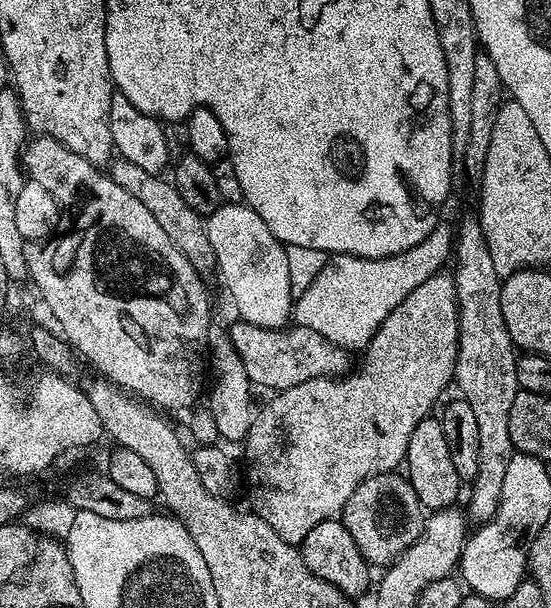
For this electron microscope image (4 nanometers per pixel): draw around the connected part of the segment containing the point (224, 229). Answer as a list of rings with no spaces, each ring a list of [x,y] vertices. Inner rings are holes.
[[[222,203],[214,213],[208,214],[205,222],[209,242],[214,248],[217,260],[216,272],[221,273],[221,281],[225,284],[234,307],[237,308],[236,316],[255,327],[264,329],[288,326],[293,315],[295,292],[292,289],[287,267],[285,246],[279,239],[275,239],[275,235],[271,235],[267,223],[263,223],[263,219],[259,219],[255,210],[244,203]]]

